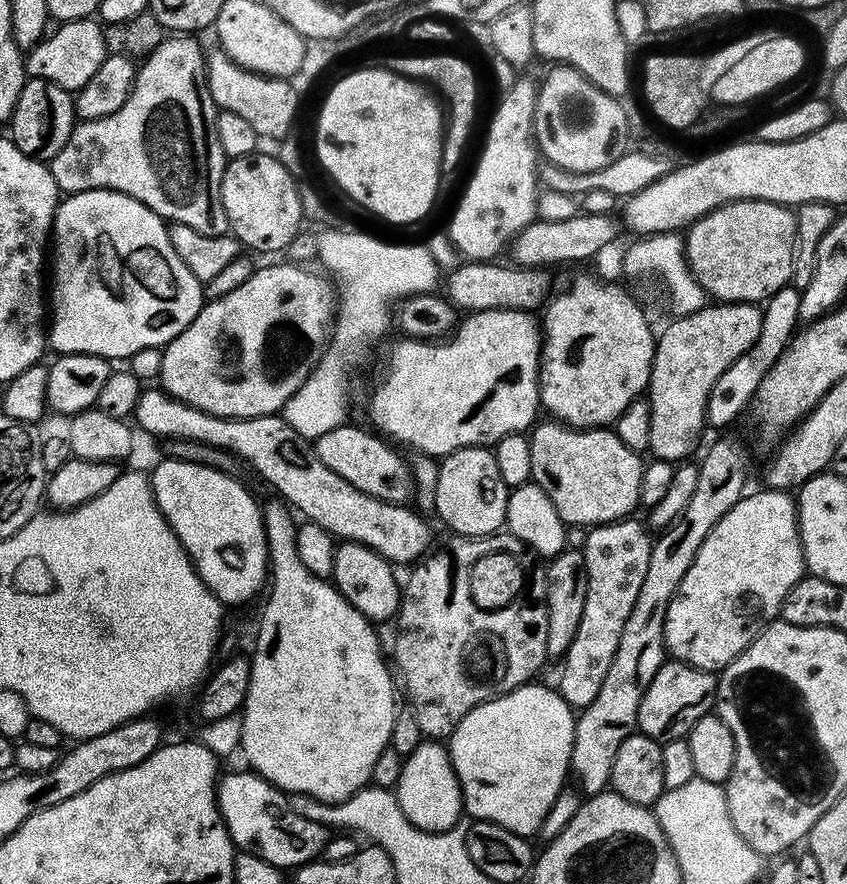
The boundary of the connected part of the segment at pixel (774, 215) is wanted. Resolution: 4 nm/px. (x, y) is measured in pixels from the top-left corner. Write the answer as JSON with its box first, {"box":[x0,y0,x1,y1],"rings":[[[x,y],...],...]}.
{"box":[684,200,796,304],"rings":[[[733,200],[696,220],[684,236],[685,258],[693,277],[713,301],[725,304],[767,302],[778,290],[789,287],[796,263],[796,217],[791,207],[769,200]]]}

